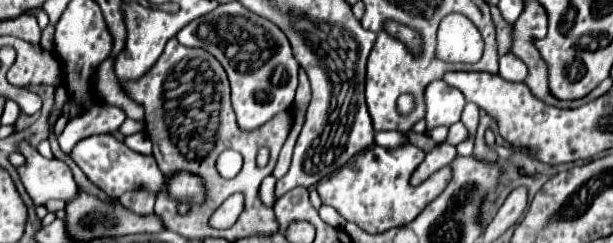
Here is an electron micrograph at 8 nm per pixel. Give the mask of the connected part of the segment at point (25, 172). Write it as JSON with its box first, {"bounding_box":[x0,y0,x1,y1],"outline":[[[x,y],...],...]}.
{"bounding_box":[17,142,79,204],"outline":[[[25,142],[19,144],[19,152],[27,158],[27,164],[17,170],[35,204],[45,204],[49,200],[73,200],[79,194],[79,186],[65,162],[47,160],[35,148],[25,146]]]}

